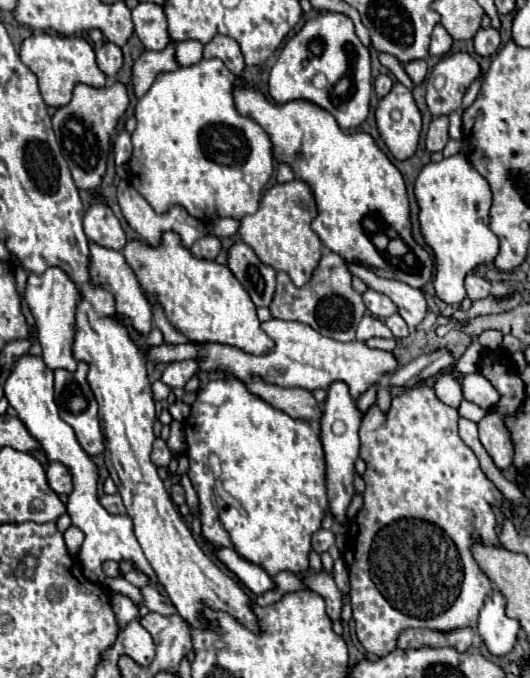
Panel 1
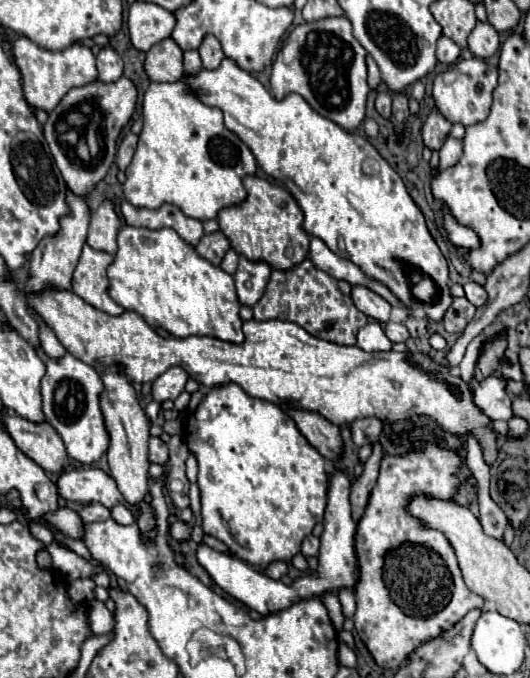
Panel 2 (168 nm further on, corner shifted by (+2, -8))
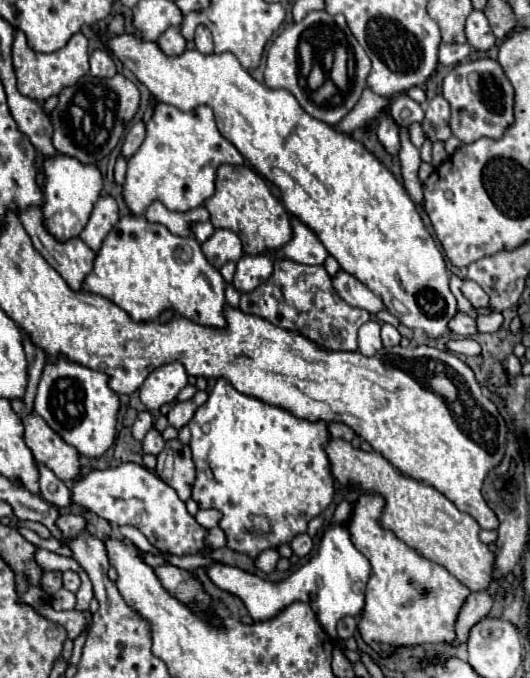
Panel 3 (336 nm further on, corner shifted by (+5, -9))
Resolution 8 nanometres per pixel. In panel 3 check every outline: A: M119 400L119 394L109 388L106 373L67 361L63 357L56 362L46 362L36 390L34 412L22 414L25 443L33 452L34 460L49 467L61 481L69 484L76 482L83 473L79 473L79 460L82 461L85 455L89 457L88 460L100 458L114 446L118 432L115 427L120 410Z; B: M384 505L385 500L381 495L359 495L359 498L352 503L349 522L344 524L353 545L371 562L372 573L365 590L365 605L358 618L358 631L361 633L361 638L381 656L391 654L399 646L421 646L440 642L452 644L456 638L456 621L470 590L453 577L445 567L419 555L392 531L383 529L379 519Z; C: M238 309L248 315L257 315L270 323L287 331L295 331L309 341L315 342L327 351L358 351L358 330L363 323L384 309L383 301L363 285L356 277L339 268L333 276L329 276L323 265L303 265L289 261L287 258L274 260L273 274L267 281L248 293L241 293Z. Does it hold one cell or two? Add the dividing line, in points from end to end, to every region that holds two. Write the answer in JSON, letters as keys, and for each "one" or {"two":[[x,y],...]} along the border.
{"A":{"two":[[34,412],[59,435],[82,457]]},"B":"one","C":{"two":[[331,276],[330,281],[334,290],[347,303],[364,308],[372,316]]}}

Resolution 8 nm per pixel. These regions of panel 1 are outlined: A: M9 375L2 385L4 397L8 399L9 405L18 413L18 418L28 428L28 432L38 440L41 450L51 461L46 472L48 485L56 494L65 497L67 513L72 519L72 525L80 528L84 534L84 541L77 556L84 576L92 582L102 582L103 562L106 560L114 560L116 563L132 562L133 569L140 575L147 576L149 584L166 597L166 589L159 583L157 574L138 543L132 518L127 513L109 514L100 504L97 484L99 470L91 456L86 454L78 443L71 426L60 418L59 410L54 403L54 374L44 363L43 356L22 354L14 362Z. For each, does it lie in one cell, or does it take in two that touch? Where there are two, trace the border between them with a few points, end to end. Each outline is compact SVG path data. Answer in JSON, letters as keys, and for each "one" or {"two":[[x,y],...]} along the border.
{"A":{"two":[[51,461],[63,463],[71,474],[72,489],[64,496]]}}

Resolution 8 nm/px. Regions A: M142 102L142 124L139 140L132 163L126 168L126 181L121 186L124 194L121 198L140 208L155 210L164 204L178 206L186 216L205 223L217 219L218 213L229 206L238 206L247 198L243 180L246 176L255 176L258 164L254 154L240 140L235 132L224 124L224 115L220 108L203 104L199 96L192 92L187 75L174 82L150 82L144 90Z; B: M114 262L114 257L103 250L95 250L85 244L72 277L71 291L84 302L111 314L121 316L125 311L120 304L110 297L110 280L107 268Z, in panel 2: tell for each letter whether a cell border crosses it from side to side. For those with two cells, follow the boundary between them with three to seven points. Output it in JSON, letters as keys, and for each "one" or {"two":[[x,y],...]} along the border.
{"A":"one","B":"one"}

